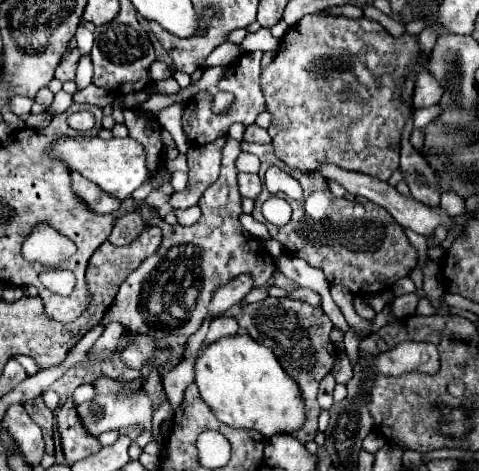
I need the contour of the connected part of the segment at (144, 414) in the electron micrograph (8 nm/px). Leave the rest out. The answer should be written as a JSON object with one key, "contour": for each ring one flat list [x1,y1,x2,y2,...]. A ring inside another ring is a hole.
{"contour":[[140,389,136,395,96,395,94,399,82,403,76,407,80,421,84,423,84,429,92,435,92,437,100,437,104,431,112,431,112,429,124,429,124,427,136,427,136,425,144,425,143,433,136,439,136,444,144,448,152,441,152,403,146,397,146,393]]}

